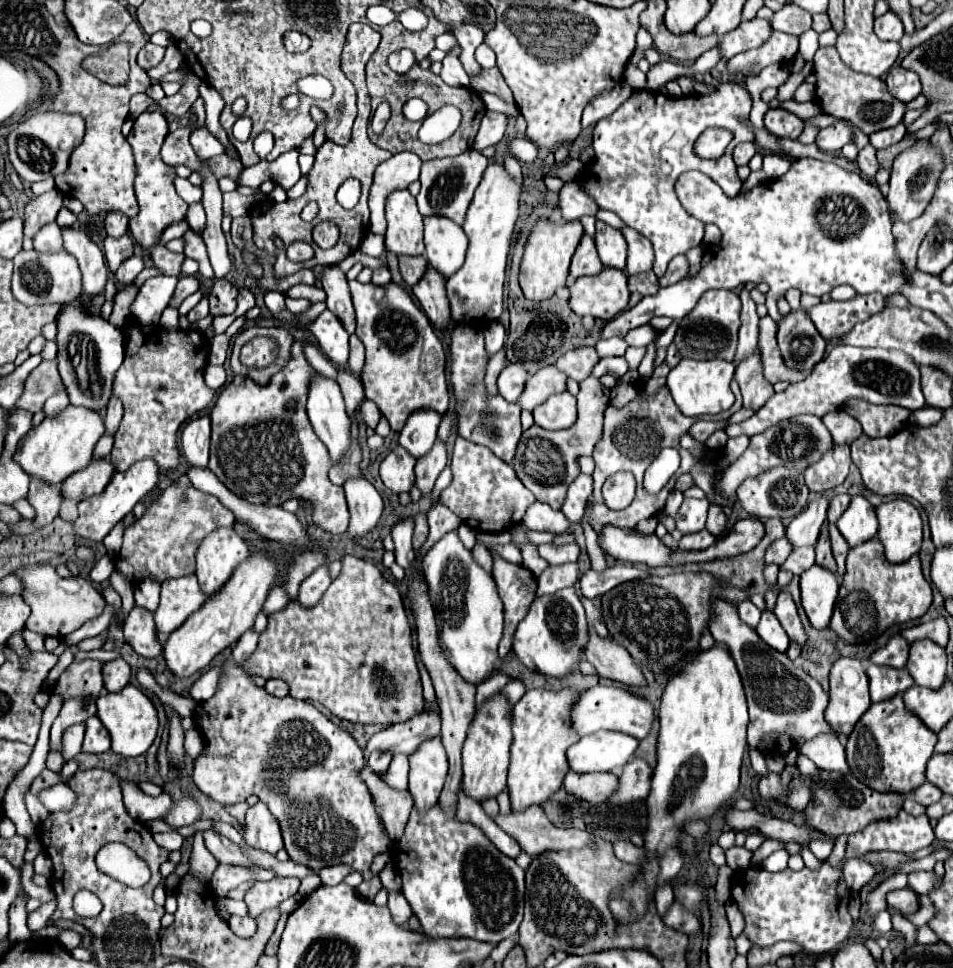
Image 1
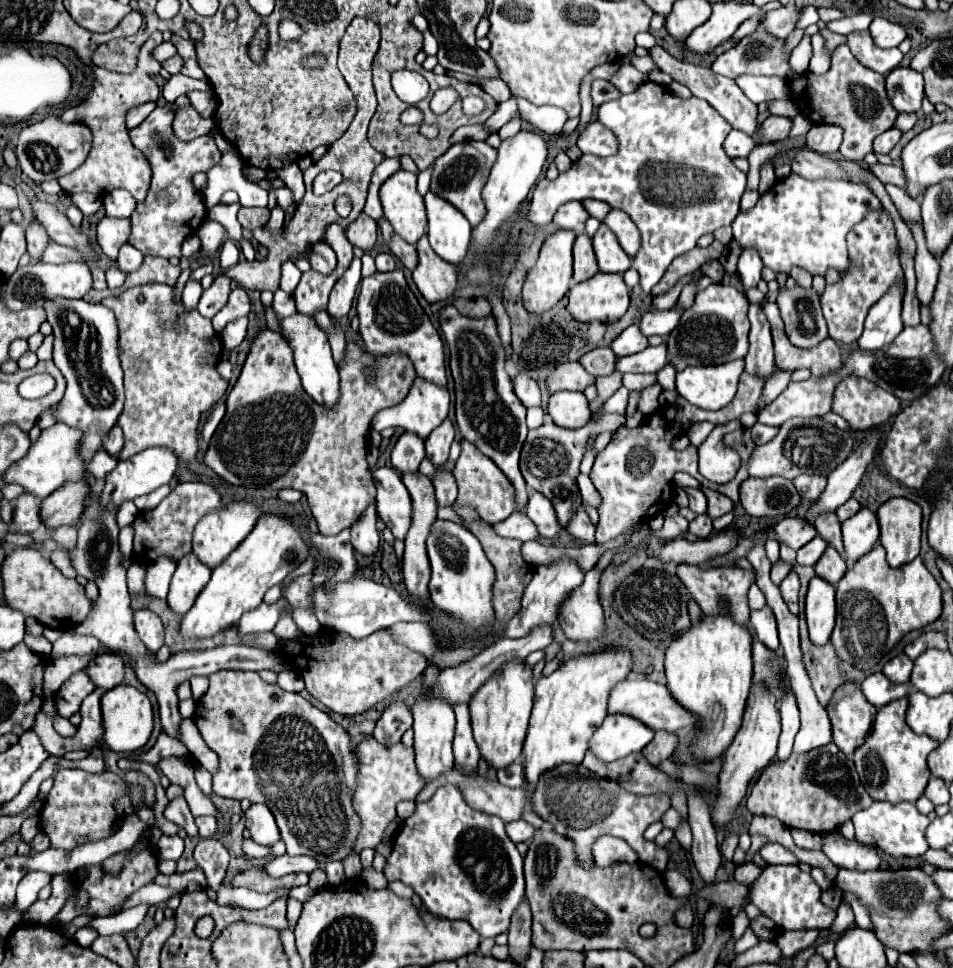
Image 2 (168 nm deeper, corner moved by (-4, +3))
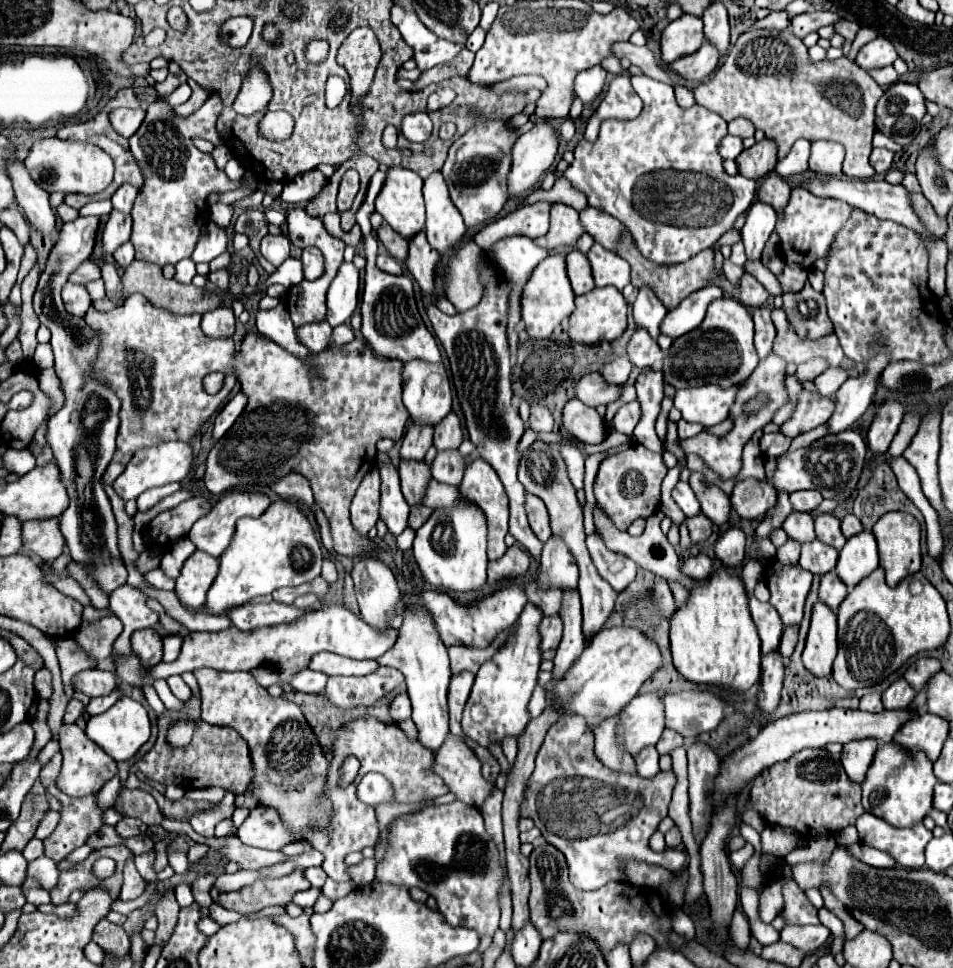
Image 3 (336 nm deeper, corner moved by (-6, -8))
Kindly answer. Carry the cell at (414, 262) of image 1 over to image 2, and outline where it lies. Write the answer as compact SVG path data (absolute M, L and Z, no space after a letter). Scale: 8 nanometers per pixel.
M392 234L392 240L390 240L390 252L396 254L400 258L400 262L412 270L416 264L418 264L418 254L416 254L416 248L412 244L408 244L406 240L402 240L398 234Z

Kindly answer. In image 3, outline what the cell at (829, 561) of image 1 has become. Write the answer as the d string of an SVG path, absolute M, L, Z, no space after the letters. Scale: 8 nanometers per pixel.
M830 571L830 573L822 575L822 581L820 581L820 601L826 603L830 609L834 609L834 613L836 613L838 605L844 601L846 595L848 595L846 585L836 575L836 571Z

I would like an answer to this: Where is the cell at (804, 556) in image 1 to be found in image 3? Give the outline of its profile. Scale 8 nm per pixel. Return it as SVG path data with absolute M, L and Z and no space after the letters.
M820 541L802 545L800 567L808 569L810 573L824 575L836 567L836 561L838 561L838 551L830 545L824 545Z

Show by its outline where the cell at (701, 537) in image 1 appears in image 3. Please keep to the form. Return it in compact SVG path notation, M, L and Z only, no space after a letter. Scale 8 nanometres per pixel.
M704 515L690 517L690 519L686 519L686 523L688 523L688 529L690 529L692 543L706 541L712 535L712 521L708 517L704 517Z

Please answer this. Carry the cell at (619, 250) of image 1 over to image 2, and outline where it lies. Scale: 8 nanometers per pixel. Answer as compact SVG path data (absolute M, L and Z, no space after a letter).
M600 224L598 232L594 234L592 244L594 244L600 272L624 274L630 268L630 264L632 264L630 256L626 252L622 252L622 246L618 244L618 240L614 240L614 234L604 224Z

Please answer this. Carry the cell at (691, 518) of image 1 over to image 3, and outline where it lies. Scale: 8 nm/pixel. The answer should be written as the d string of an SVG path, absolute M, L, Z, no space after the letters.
M678 483L676 485L676 489L672 491L672 497L674 497L674 501L680 505L680 509L684 511L684 515L686 517L696 517L696 515L700 515L702 511L700 511L700 503L698 503L698 499L696 499L696 495L694 495L694 491L690 489L690 485L688 483Z

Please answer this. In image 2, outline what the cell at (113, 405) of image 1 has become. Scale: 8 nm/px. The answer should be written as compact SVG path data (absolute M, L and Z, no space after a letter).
M114 426L108 434L108 438L104 440L104 450L112 456L112 458L118 458L120 456L120 450L124 446L124 438L122 438L122 430L118 426Z

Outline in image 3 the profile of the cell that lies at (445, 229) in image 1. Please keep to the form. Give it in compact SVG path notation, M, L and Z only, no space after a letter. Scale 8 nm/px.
M436 171L424 181L424 201L426 201L426 237L432 249L440 255L456 249L464 235L466 225L460 211L454 207L448 195L448 187L442 173Z

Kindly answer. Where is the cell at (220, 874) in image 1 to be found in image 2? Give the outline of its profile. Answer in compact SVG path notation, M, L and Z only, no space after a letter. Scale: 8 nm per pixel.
M284 854L284 856L276 858L272 864L268 864L266 872L270 876L278 878L278 876L284 876L290 872L308 872L310 874L318 868L322 868L322 864L318 860L314 860L312 856L288 856L288 854Z

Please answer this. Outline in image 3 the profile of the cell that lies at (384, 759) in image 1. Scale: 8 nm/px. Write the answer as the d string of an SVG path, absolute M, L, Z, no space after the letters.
M400 693L400 695L396 695L394 697L394 701L392 701L392 705L390 705L390 721L394 723L394 725L398 725L400 721L404 721L404 719L408 719L410 717L410 699L408 699L408 695L406 693Z

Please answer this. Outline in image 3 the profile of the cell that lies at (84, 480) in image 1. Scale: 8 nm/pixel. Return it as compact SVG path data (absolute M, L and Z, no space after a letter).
M40 519L22 525L24 549L38 555L40 561L52 563L64 553L64 535L60 531L60 519Z

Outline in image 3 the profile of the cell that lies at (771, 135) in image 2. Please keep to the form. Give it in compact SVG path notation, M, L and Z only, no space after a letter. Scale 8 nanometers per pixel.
M762 139L750 149L744 149L736 159L740 175L748 179L762 179L768 175L778 161L778 147L770 139Z

